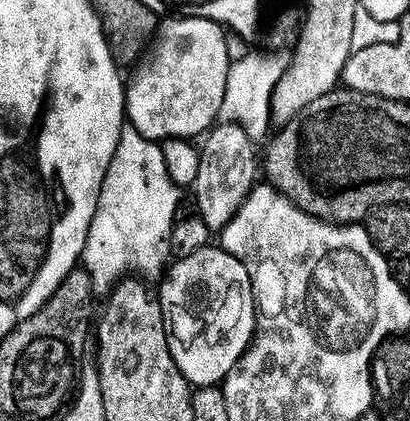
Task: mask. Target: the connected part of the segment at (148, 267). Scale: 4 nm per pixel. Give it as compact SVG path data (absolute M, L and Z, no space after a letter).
M132 125L121 130L121 140L115 149L115 157L107 169L103 189L99 193L99 205L87 233L87 245L83 256L83 270L91 277L93 290L105 297L126 277L140 277L150 281L166 274L171 263L172 231L179 219L177 206L181 203L182 188L169 176L161 143L143 137Z

